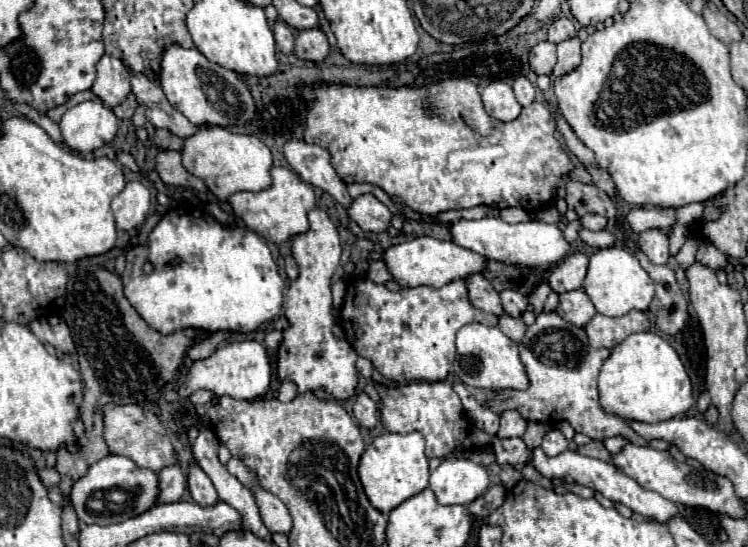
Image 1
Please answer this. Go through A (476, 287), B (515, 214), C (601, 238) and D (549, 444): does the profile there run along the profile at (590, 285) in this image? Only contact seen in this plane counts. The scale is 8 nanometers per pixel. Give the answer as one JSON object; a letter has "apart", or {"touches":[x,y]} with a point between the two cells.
{"A":"apart","B":"apart","C":{"touches":[605,247]},"D":"apart"}

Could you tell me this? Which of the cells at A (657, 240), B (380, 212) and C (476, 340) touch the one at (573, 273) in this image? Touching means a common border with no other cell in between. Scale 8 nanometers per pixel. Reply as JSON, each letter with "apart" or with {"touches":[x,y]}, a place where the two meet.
{"A":"apart","B":"apart","C":"apart"}

